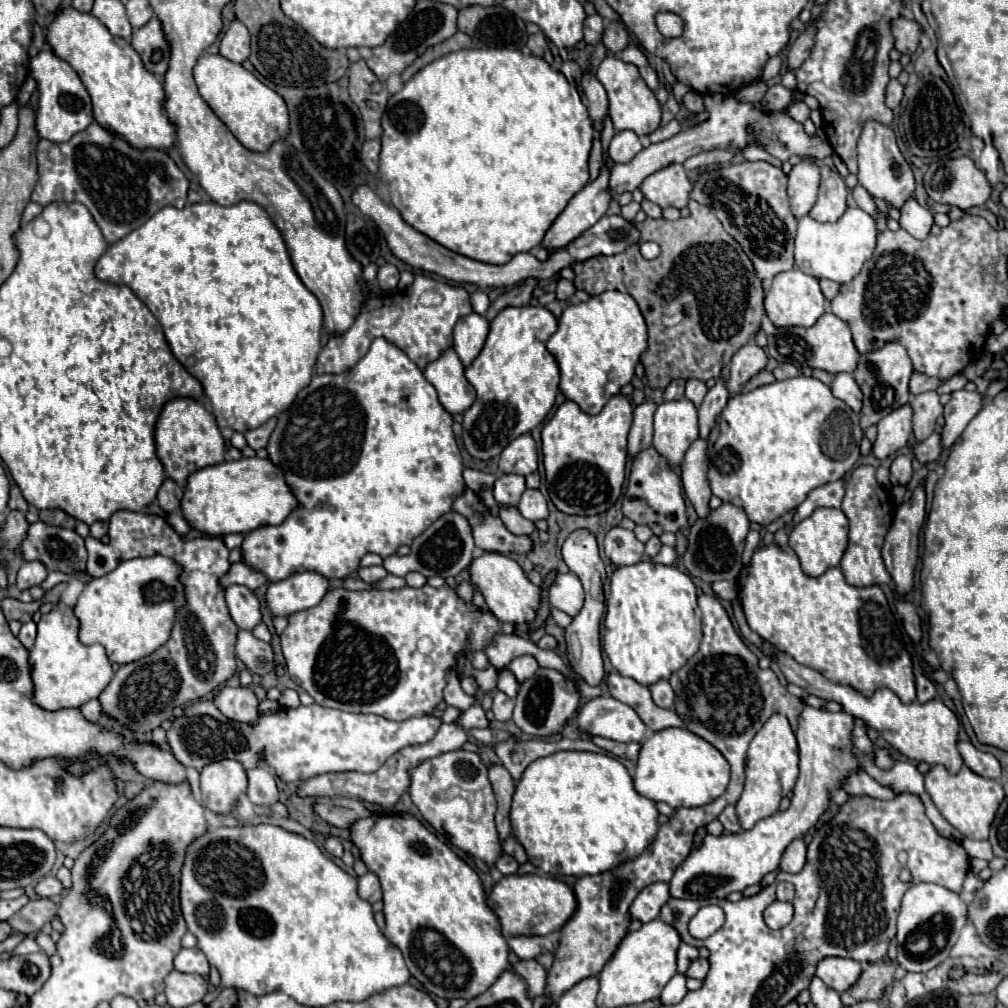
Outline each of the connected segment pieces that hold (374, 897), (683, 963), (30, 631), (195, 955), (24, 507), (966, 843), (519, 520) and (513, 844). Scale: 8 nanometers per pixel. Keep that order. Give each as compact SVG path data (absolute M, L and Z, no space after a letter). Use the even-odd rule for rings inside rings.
M373 872L359 876L359 896L371 904L381 900L381 884Z
M681 944L679 950L677 950L677 972L679 972L679 974L685 974L687 966L689 966L693 960L697 960L697 956L699 956L697 948L693 948L693 946L689 946L689 944Z
M25 622L23 626L21 626L21 632L19 632L19 640L21 640L21 644L27 648L27 650L31 650L33 648L33 642L35 642L35 622Z
M183 948L175 956L173 966L175 966L177 972L195 972L195 974L201 974L201 976L209 974L209 962L199 948Z
M17 485L11 487L9 508L11 508L11 510L21 510L21 512L27 512L27 510L29 510L29 504L27 504L27 500L23 498L23 494L21 494L21 490L19 490Z
M965 838L963 840L963 848L967 850L967 854L971 858L983 858L983 860L991 860L993 858L993 852L991 852L991 846L987 840L979 842L979 840L969 840Z
M513 508L513 510L501 510L499 518L503 520L505 528L507 528L511 534L515 534L515 536L523 536L523 534L529 536L529 534L535 530L535 524L533 524L531 520L523 518L517 508Z
M507 836L507 838L503 840L503 852L505 852L505 854L511 854L513 858L517 858L519 864L525 864L525 862L527 862L527 854L525 854L523 846L515 840L515 836Z

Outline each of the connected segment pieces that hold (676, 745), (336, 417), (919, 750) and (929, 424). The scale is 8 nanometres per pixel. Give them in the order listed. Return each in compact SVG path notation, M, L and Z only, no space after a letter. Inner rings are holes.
M665 728L643 742L633 782L635 790L653 802L667 802L673 808L697 808L717 800L725 792L729 784L729 762L713 744L691 730Z
M375 338L369 352L355 364L355 368L341 372L341 374L317 374L317 376L313 376L311 384L297 394L291 408L287 408L283 414L277 416L277 426L275 426L275 430L269 438L269 444L267 444L269 460L283 470L285 482L289 484L291 492L295 494L299 506L285 518L283 524L259 528L259 530L245 534L243 544L241 544L243 562L247 566L251 566L253 570L263 572L271 584L285 580L297 572L317 572L317 574L325 576L327 580L343 580L359 568L359 562L367 552L373 552L373 554L379 554L381 558L387 558L387 556L393 556L399 546L403 546L403 544L411 546L415 536L423 534L427 530L427 526L431 526L441 514L445 514L445 510L451 510L455 498L459 498L465 492L461 452L457 448L451 424L453 424L453 418L439 404L435 388L423 378L421 370L407 358L407 354L385 338ZM307 450L311 450L311 454L309 454L311 458L307 458L307 454L305 454Z
M769 642L761 650L769 656L773 656L773 652L777 652L775 662L779 664L779 668L783 670L783 674L789 682L807 688L809 694L815 694L823 700L839 702L847 714L851 714L853 718L861 718L867 726L877 730L893 748L897 748L907 758L917 760L917 762L927 762L927 764L943 764L951 774L957 774L957 770L963 766L963 758L959 756L959 752L955 748L959 722L957 722L957 716L941 700L935 698L935 700L929 700L925 704L919 704L919 702L903 704L903 702L899 702L897 694L893 694L889 688L879 688L867 698L851 686L833 684L825 676L821 676L819 672L797 664L793 658L789 658L789 654L779 652Z
M923 392L913 396L913 434L915 440L921 442L933 434L935 420L943 414L943 406L939 402L937 392Z

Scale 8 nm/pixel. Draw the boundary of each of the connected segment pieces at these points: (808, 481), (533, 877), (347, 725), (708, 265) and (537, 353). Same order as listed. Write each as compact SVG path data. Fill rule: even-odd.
M795 376L781 382L775 380L773 384L731 396L721 412L719 428L721 434L713 444L709 458L711 492L723 502L741 506L751 522L763 526L771 524L787 510L797 508L813 488L843 478L859 458L859 442L863 436L857 412L835 398L827 384L811 376Z
M511 874L503 876L493 886L487 904L499 916L505 936L519 936L519 934L547 936L553 930L561 930L563 924L573 916L577 908L577 898L575 892L563 880L537 874L525 874L525 876Z
M199 700L195 704L187 704L183 708L183 716L173 718L171 728L167 730L167 742L175 758L183 766L191 766L195 770L201 770L203 766L217 762L221 758L229 758L229 760L239 760L245 770L263 766L273 770L283 782L299 782L303 778L311 778L327 772L347 772L347 770L365 772L365 774L375 772L401 748L429 742L437 734L439 726L441 720L437 716L419 716L403 722L391 722L375 714L351 714L317 704L311 706L301 704L299 708L283 708L283 710L279 708L273 714L261 714L255 724L243 724L223 716L211 700Z
M691 200L689 210L691 210L689 218L679 218L679 220L645 218L641 224L635 222L635 228L641 234L639 242L653 240L661 246L661 256L655 260L645 260L639 254L639 246L633 244L621 254L593 256L585 262L575 262L571 266L575 272L573 284L579 290L585 290L589 296L597 296L607 288L621 290L621 276L623 276L623 284L627 292L635 298L647 322L649 346L645 354L641 354L641 362L645 366L645 374L651 388L665 388L673 378L683 378L683 380L717 378L721 368L729 364L731 356L743 344L747 344L747 340L759 330L763 318L765 292L747 254L725 232L725 228L721 226L721 222L717 220L717 216L709 206Z
M543 306L503 308L491 322L489 336L479 356L465 368L465 378L475 388L477 398L469 410L463 412L463 444L467 452L477 460L491 460L513 442L513 438L533 430L551 412L559 386L559 368L555 358L547 352L545 342L557 330L557 318Z

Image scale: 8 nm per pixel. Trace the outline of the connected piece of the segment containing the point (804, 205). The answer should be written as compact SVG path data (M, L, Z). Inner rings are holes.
M803 158L799 164L791 168L787 174L789 178L789 200L791 210L795 218L807 216L813 202L817 200L817 188L819 188L819 168L813 158Z

